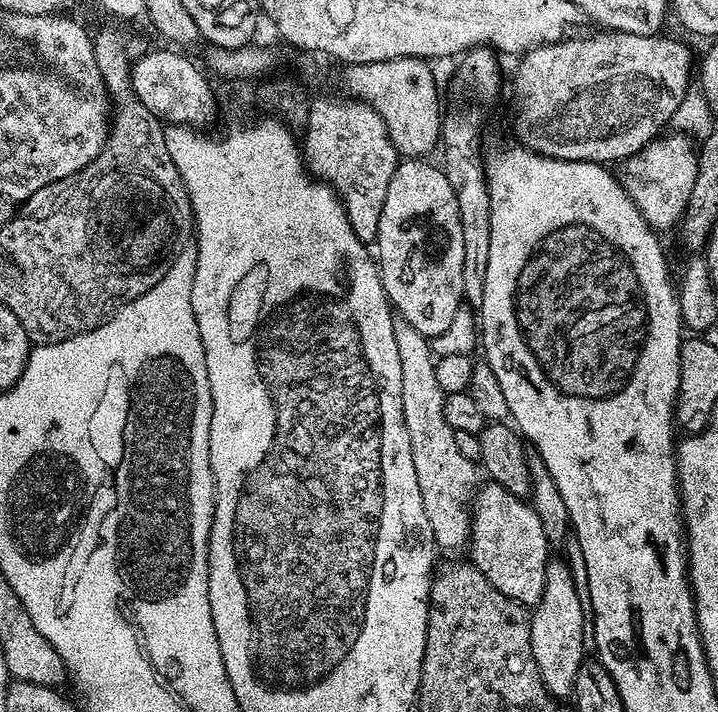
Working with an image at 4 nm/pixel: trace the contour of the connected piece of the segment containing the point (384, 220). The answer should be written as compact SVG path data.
M404 158L397 163L394 178L390 178L390 190L386 190L386 203L382 206L374 248L378 253L380 281L384 283L388 303L398 313L399 319L410 322L414 330L431 338L442 334L442 330L450 326L454 314L462 306L464 291L458 198L454 198L454 189L450 187L450 178L446 178L443 167L436 165L435 168L426 161L424 158Z

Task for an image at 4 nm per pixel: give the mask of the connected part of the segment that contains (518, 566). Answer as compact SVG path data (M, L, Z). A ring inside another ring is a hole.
M486 483L474 497L472 506L471 563L506 598L525 606L535 606L546 586L546 566L550 545L541 519L527 499L516 496L502 485Z

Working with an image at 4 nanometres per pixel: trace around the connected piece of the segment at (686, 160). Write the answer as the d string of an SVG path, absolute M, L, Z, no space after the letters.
M688 134L661 135L649 141L640 151L623 161L618 168L618 179L630 198L638 206L642 218L646 218L653 230L668 228L681 219L690 202L690 190L694 190L698 148Z

